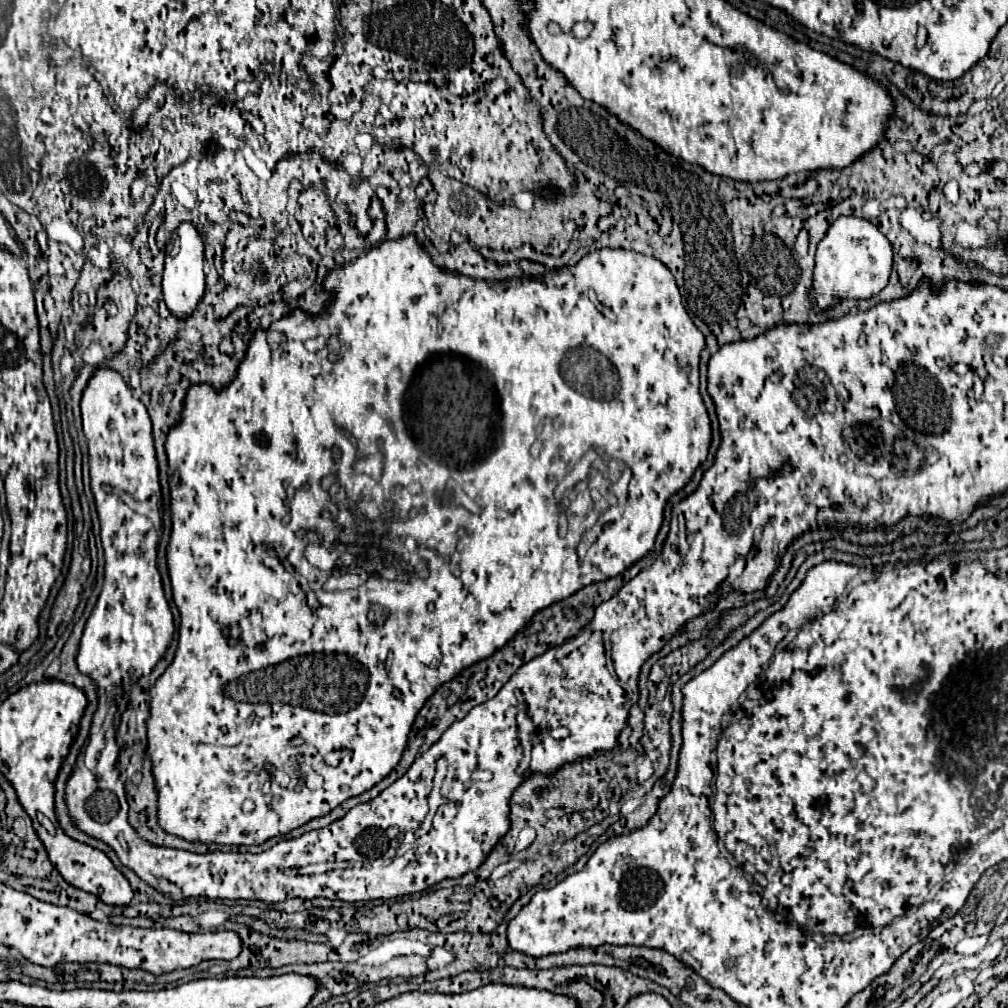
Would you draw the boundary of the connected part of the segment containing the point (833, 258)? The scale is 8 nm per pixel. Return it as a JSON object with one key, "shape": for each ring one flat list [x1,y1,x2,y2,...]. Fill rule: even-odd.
{"shape":[[856,216,838,218,816,252,816,270,814,270,814,288,812,302,818,308,830,308,838,298,872,298,876,296,890,278,892,272,892,248,886,236,868,220]]}

